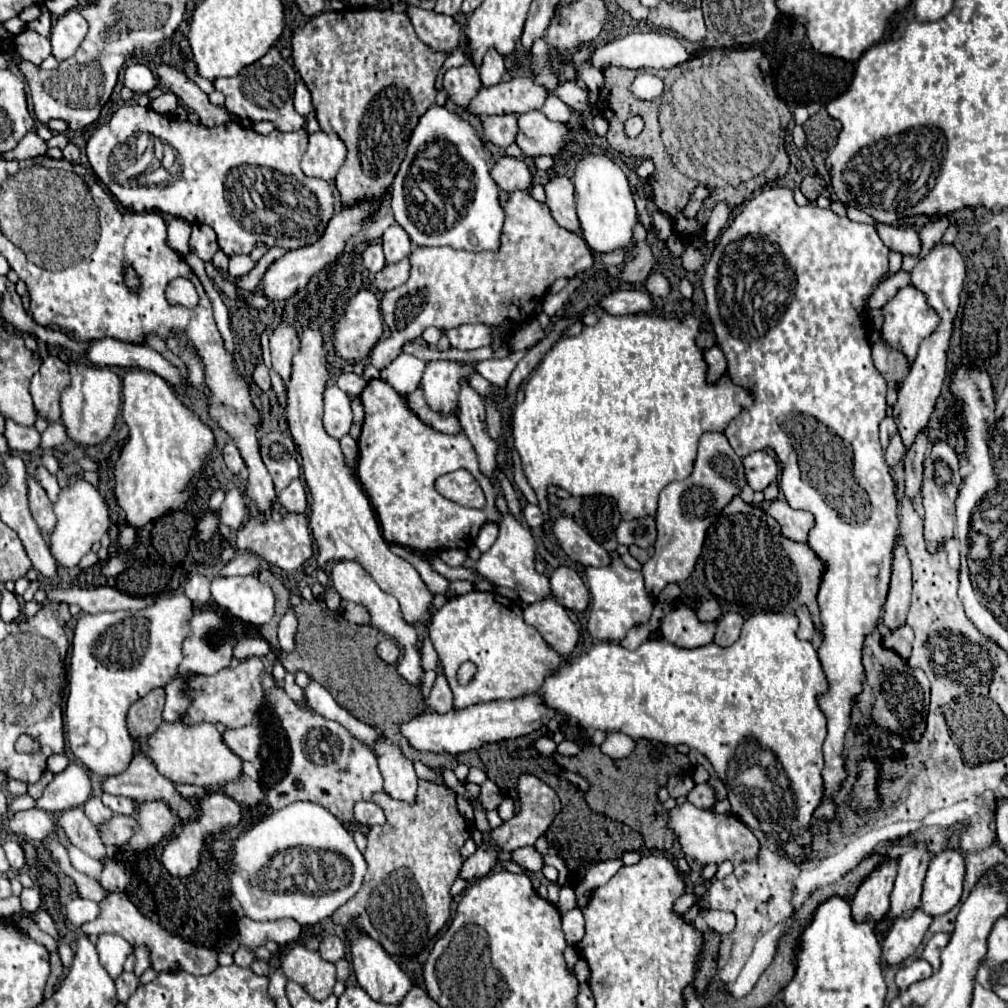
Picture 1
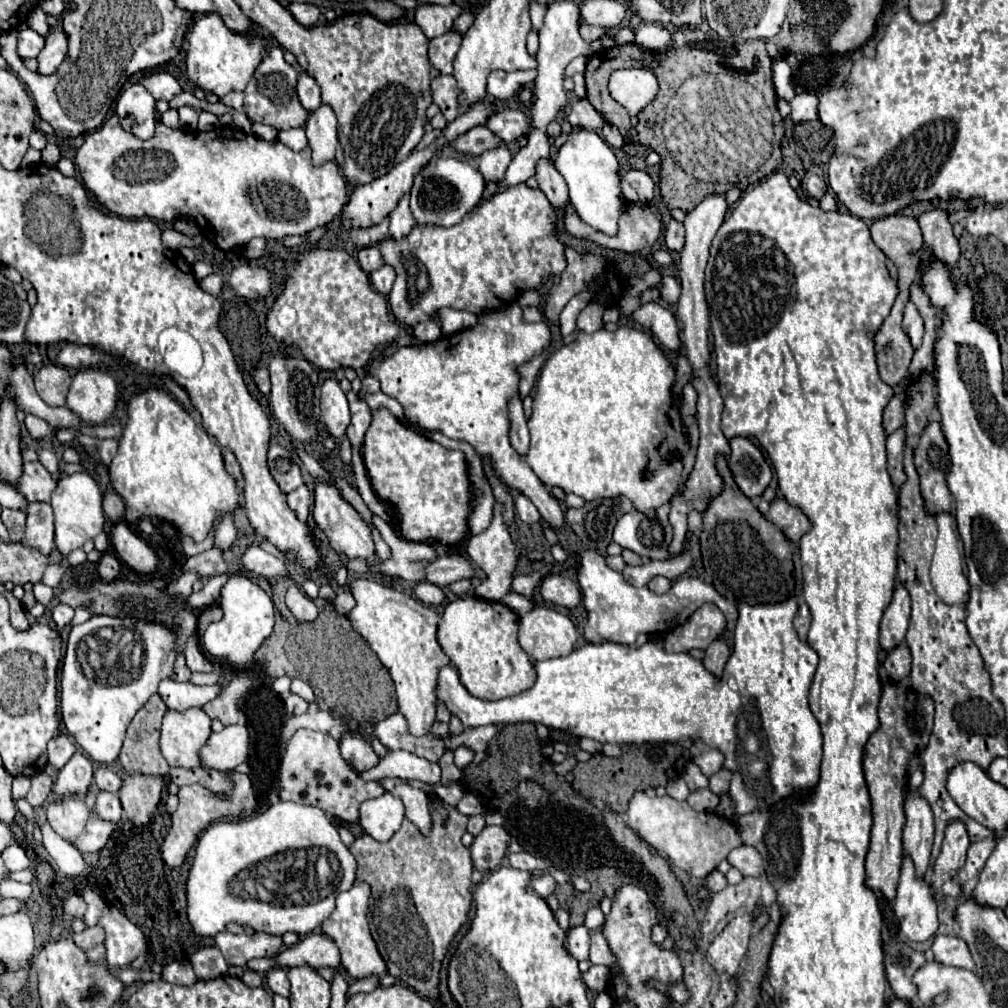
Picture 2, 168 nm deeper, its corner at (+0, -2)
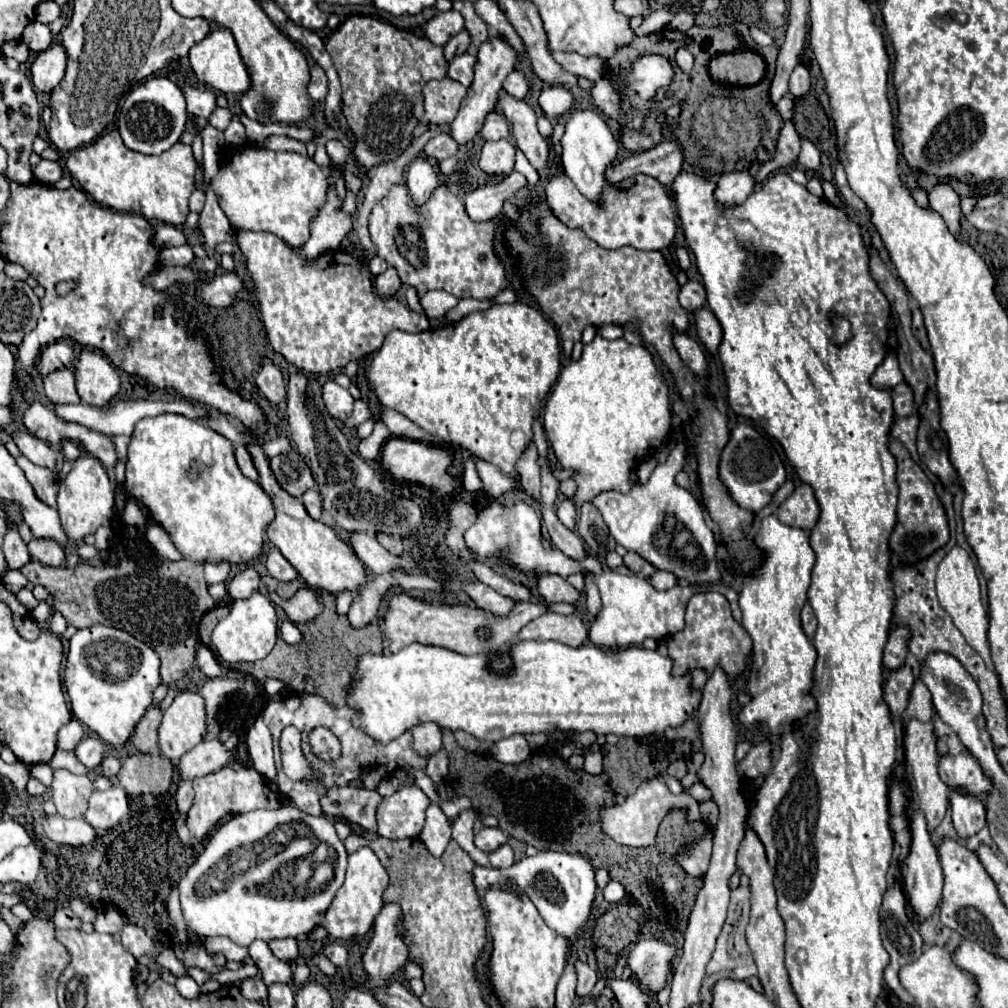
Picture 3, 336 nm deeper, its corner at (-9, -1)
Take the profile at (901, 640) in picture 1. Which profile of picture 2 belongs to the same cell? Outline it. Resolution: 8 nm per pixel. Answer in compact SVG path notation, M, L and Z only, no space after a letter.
M899 644L891 652L887 652L883 666L891 680L901 682L903 678L907 678L911 672L911 652L909 652L907 644Z

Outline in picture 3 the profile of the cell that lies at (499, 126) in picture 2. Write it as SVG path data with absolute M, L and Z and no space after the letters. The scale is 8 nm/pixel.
M490 111L484 119L484 125L482 125L480 133L482 133L484 139L490 139L490 141L506 139L508 133L510 133L510 127L508 127L508 121L504 119L504 115L500 115L496 111Z

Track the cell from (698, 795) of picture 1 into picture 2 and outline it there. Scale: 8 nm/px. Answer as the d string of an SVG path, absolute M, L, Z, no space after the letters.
M721 768L717 774L713 774L713 776L709 778L709 790L711 790L713 794L717 794L717 796L727 794L727 790L729 790L729 780L731 780L731 772L725 770L725 768Z

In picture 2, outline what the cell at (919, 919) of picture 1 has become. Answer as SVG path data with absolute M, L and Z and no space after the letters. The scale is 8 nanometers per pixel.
M903 860L901 880L897 886L897 898L893 902L895 916L899 920L899 932L909 942L925 942L937 932L937 904L931 894L931 886L915 878L913 862Z

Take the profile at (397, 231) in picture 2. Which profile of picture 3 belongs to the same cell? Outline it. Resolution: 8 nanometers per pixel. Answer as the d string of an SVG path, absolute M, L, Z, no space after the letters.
M420 155L410 161L406 169L406 185L416 205L422 205L424 201L428 201L432 191L438 187L438 173L434 165L428 161L428 157Z

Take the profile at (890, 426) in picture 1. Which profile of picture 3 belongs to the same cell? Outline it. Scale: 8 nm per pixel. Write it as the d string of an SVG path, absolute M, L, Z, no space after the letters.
M898 383L892 389L892 403L896 417L908 417L914 413L914 391L908 387L908 383Z

